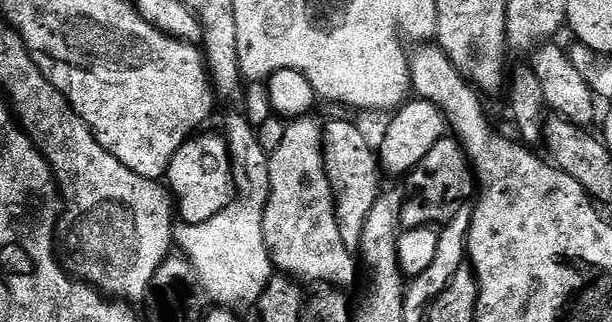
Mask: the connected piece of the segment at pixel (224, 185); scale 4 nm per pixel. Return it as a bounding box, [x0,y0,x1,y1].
[166,135,235,224]

